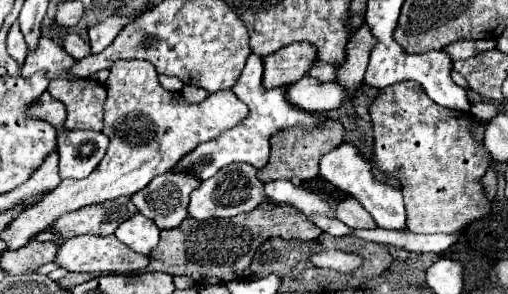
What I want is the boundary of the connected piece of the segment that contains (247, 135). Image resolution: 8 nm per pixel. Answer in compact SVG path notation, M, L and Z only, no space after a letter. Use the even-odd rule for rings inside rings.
M251 53L246 61L244 70L242 70L242 76L238 78L236 86L232 88L232 91L236 92L236 96L240 96L240 100L244 104L248 104L248 108L250 108L248 120L244 120L236 128L224 132L222 136L218 136L218 138L214 138L210 142L200 144L198 148L194 148L190 154L186 154L174 166L176 172L190 172L198 180L206 180L206 178L214 176L220 168L226 168L228 164L234 164L234 162L248 162L254 168L262 168L262 166L266 166L266 162L270 158L270 138L272 138L272 134L276 134L280 130L286 130L286 128L294 128L294 126L300 126L304 130L312 130L320 122L320 118L324 118L324 114L306 112L302 108L298 110L296 106L292 106L286 100L286 88L288 86L266 90L262 86L262 71L262 58Z

